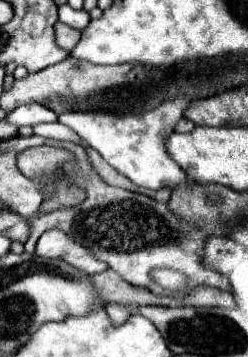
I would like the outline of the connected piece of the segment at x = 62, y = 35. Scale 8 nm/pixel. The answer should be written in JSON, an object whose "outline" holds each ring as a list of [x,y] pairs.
{"outline":[[[62,23],[56,25],[54,33],[56,33],[56,43],[58,43],[66,53],[70,53],[70,51],[76,47],[76,43],[80,41],[80,31],[76,31],[76,29],[68,27],[68,25],[62,25]]]}

